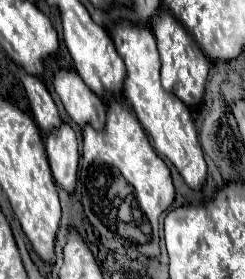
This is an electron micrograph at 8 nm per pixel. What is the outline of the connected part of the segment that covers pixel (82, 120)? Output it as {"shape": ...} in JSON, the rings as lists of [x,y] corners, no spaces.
{"shape":[[[59,70],[53,78],[57,96],[61,98],[67,114],[79,126],[93,126],[95,130],[105,128],[105,104],[93,94],[75,70]]]}

